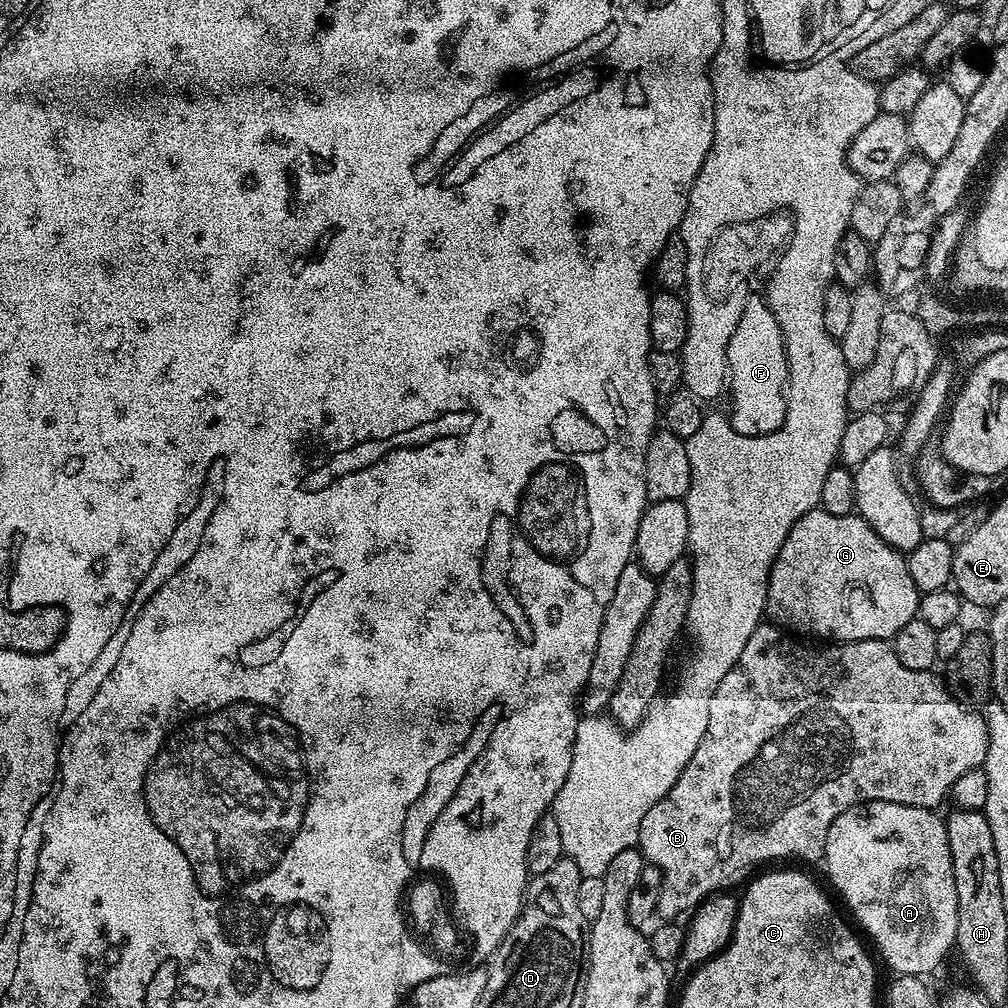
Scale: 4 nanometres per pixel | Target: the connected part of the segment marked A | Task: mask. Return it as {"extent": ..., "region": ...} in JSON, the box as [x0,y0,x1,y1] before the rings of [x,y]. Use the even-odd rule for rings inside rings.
{"extent":[823,800,958,977],"region":[[[870,800],[861,802],[855,808],[847,808],[841,816],[836,816],[828,828],[826,842],[824,843],[823,867],[828,867],[828,876],[832,879],[834,887],[840,891],[842,899],[848,903],[850,911],[856,915],[856,920],[868,931],[870,939],[876,943],[880,956],[893,968],[893,973],[902,976],[927,977],[953,951],[958,930],[958,890],[954,882],[954,866],[948,845],[948,825],[943,815],[937,814],[931,808],[915,808],[909,804],[895,804],[889,800]]]}

